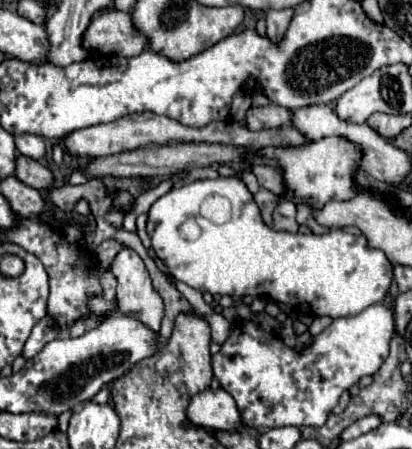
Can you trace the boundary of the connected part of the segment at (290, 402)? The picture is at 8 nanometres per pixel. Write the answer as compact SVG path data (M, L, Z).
M374 304L358 316L336 318L326 330L322 330L314 338L312 346L298 354L274 334L270 336L270 332L264 332L258 324L240 322L238 326L234 326L230 338L222 344L220 352L212 356L212 368L222 388L236 400L246 426L252 426L256 430L268 430L276 426L322 426L328 420L332 408L338 404L340 394L352 384L356 384L362 376L374 374L382 366L388 356L388 342L392 330L394 312L382 304Z

